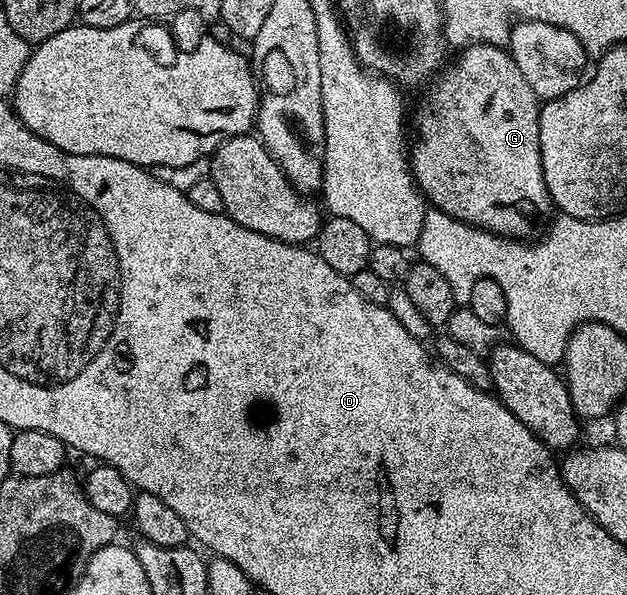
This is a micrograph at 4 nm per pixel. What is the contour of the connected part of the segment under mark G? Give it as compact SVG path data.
M471 43L459 52L460 57L427 85L428 93L420 104L416 141L410 144L413 181L435 211L445 212L463 224L475 224L495 236L527 241L537 235L536 223L550 209L540 153L541 101L530 90L530 82L518 70L511 52L501 45Z

